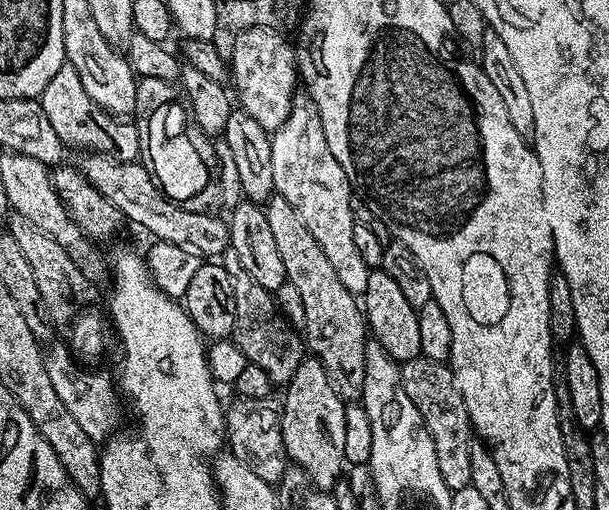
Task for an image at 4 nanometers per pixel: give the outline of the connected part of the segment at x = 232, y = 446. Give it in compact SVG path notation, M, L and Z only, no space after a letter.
M238 396L231 404L225 405L226 413L226 438L228 450L252 474L264 478L264 482L277 485L288 467L288 457L284 446L284 434L282 433L282 409L273 399L261 400L260 398L244 398Z

